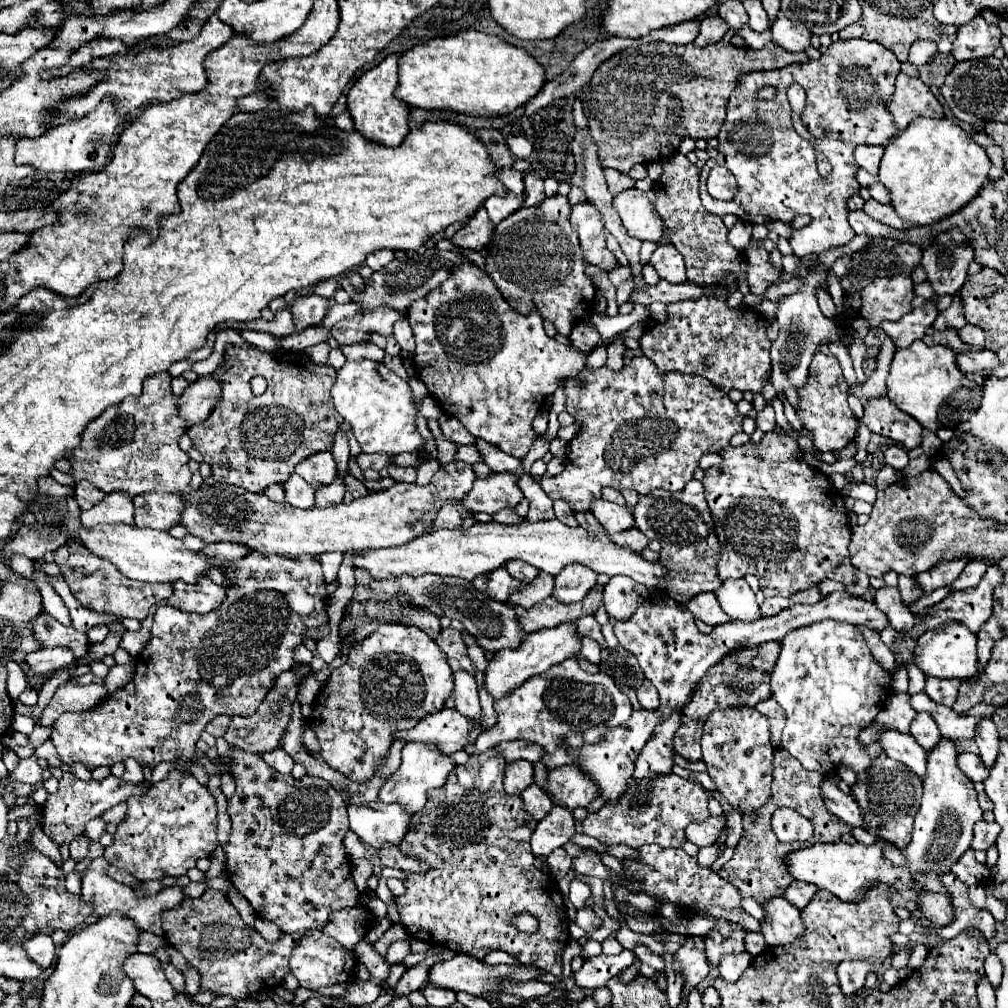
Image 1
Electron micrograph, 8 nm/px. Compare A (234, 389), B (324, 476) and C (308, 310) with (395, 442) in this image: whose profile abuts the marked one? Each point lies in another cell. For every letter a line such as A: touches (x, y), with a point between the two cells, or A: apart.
A: touches (331, 389)
B: apart
C: apart

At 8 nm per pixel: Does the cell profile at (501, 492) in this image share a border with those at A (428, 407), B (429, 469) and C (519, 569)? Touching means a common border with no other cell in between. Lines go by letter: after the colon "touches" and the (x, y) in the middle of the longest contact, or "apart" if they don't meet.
A: apart
B: apart
C: apart

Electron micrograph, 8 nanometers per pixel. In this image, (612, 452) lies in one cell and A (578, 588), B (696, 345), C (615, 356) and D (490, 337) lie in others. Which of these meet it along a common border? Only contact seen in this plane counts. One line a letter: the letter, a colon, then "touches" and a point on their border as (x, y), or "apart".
A: apart
B: touches (685, 373)
C: touches (614, 370)
D: touches (575, 375)

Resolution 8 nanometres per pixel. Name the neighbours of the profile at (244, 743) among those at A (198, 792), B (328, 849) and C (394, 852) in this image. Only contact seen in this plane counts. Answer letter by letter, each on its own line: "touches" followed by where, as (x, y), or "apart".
A: apart
B: touches (246, 750)
C: apart

